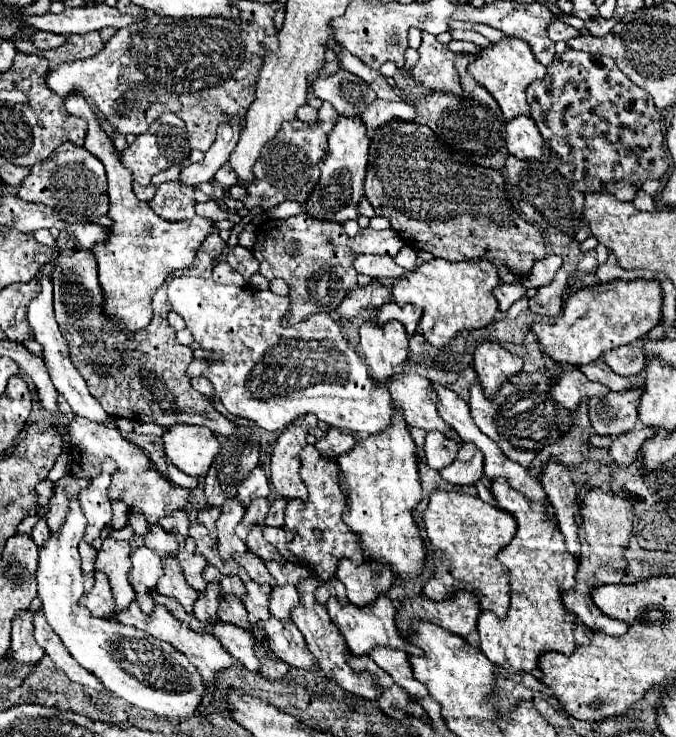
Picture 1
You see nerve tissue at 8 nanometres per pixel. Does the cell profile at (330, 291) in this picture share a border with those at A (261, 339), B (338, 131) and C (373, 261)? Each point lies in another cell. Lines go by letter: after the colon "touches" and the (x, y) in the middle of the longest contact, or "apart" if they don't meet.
A: touches (308, 316)
B: touches (322, 219)
C: touches (369, 253)

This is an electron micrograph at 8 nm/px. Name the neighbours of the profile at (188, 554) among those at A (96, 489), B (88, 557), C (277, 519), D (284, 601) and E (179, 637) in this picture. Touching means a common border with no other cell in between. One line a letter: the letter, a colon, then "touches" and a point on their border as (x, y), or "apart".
A: apart
B: apart
C: apart
D: apart
E: apart

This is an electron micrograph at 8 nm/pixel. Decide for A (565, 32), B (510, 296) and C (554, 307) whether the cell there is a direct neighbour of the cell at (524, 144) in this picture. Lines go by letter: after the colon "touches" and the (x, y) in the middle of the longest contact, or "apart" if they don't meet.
A: apart
B: apart
C: touches (525, 159)

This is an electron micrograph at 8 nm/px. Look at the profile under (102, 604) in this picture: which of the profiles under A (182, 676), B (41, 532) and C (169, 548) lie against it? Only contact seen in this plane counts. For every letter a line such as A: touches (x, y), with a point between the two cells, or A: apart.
A: touches (88, 609)
B: apart
C: apart

